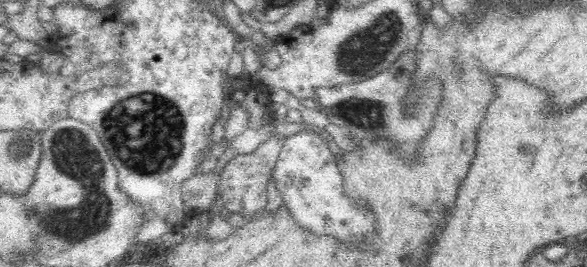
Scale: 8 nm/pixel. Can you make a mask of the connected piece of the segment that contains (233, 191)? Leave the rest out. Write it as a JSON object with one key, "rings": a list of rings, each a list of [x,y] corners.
{"rings":[[[278,132],[262,143],[253,153],[236,155],[225,165],[221,171],[221,177],[218,180],[217,193],[222,198],[225,212],[238,213],[247,219],[250,219],[262,209],[265,211],[268,203],[268,179],[271,171],[278,161],[282,147],[285,145],[285,137]]]}

